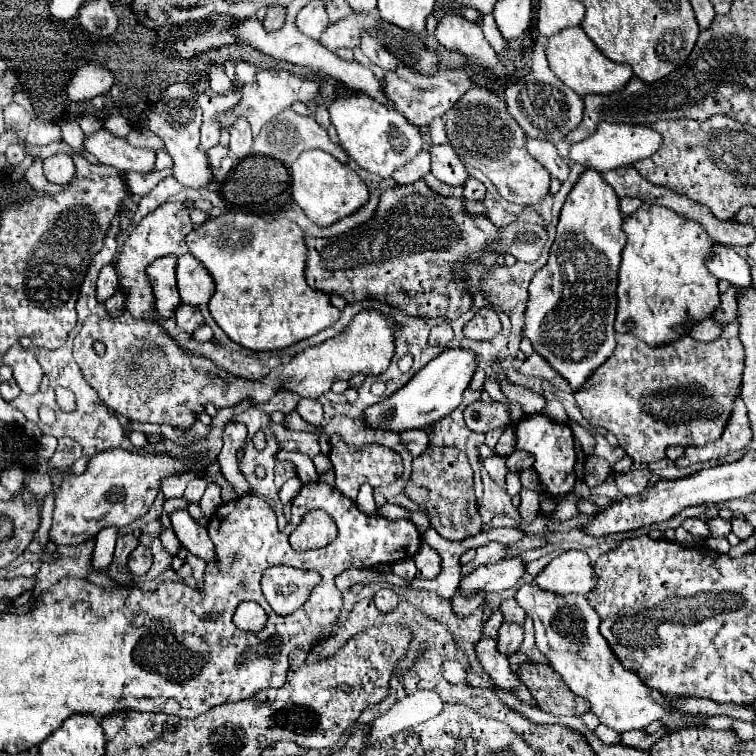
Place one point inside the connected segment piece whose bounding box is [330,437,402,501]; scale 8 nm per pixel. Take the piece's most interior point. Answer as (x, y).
(376, 466)

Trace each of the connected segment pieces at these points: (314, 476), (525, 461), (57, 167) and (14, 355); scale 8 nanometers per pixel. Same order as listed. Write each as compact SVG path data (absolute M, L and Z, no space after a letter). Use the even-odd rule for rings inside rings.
M279 450L276 453L275 460L289 460L298 467L298 476L302 483L316 482L319 480L316 467L313 461L307 455L299 452L288 452Z
M514 451L512 455L508 455L508 459L506 459L506 469L508 471L524 471L524 469L528 469L528 467L532 467L532 463L534 463L534 457L530 455L530 453L526 453L526 451Z
M54 155L44 159L44 175L50 183L66 185L74 175L74 163L68 155Z
M14 345L6 355L4 361L6 365L10 365L14 369L14 379L18 383L18 387L28 393L34 395L38 391L38 385L42 381L42 367L36 361L36 357L32 353L28 353L26 349L22 349L20 345Z

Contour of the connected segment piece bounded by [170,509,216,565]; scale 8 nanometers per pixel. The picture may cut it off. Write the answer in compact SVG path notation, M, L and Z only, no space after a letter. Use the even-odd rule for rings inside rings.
M186 509L174 511L170 515L172 529L176 531L180 543L198 559L202 559L206 565L216 563L216 549L212 547L212 541L208 537L206 527L200 527Z

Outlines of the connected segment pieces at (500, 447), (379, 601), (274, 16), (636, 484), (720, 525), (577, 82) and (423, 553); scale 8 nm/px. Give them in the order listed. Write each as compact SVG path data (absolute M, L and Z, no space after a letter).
M512 425L512 427L508 427L508 429L502 433L502 437L498 439L494 451L496 451L496 453L512 453L512 451L514 451L514 441L516 441L516 437L514 437L514 425Z
M380 589L380 591L374 595L374 603L376 603L378 611L390 613L390 611L394 611L394 607L398 605L398 595L396 595L392 589Z
M276 5L276 7L270 7L266 11L266 17L264 17L264 29L266 31L278 31L282 25L284 25L284 17L286 17L286 9Z
M636 469L636 471L626 471L622 475L616 473L616 483L618 483L618 489L624 497L636 497L640 495L648 483L652 479L652 473L650 469Z
M720 517L710 519L708 527L710 527L710 535L714 535L714 537L726 537L732 531L732 525L728 521L722 521Z
M582 27L576 29L568 29L562 35L554 35L552 39L548 39L548 47L546 47L546 57L548 57L548 65L550 71L564 83L568 85L572 91L576 91L580 97L584 95L606 95L606 93L616 93L620 91L628 79L632 77L632 69L628 65L618 65L610 59L606 59L598 47L588 39L588 35L582 31Z
M422 543L419 551L413 556L416 564L418 579L434 579L440 573L440 555L428 547L426 543Z

